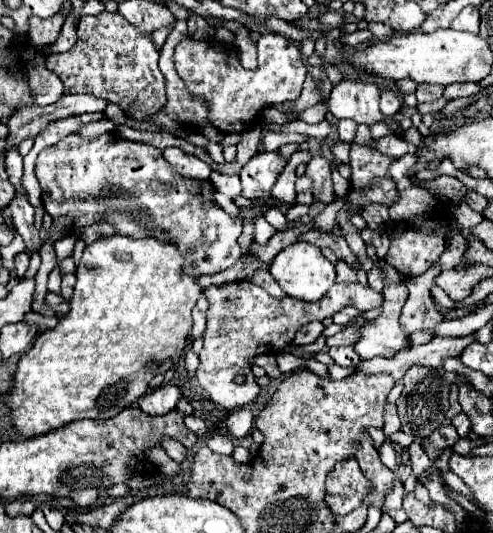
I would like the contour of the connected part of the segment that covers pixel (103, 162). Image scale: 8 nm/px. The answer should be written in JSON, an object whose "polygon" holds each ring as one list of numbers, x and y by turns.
{"polygon":[[107,132,97,138,85,138,81,134,69,134,53,146,47,146,39,152,35,164,35,176,41,184,43,206,53,216,53,224,57,228,69,228,69,232,77,232,101,218,117,228,119,234,131,238,155,236,163,242,173,242,179,246,185,256,185,272,191,276,201,274,217,274,229,266,233,266,241,248,237,238,243,230,243,218,229,216,215,202,215,188,209,180,191,180,181,176,163,156,161,150,151,144,131,142,121,138,117,132]]}

